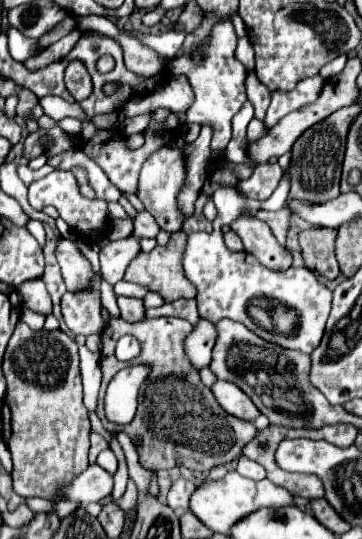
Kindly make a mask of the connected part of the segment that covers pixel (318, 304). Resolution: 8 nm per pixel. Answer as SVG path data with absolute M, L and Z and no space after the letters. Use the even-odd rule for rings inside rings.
M284 176L284 178L282 178L282 182L280 182L280 186L278 186L278 188L276 188L276 192L274 192L274 194L272 194L272 196L270 196L270 198L268 198L268 200L266 200L266 202L258 202L258 200L250 200L250 198L244 198L244 200L242 200L242 198L240 198L240 196L238 196L238 194L236 194L236 190L234 190L234 188L218 188L218 190L214 190L214 194L212 194L212 200L214 200L214 204L216 204L216 210L218 210L218 214L216 214L216 218L214 218L214 222L212 222L212 224L213 224L213 231L212 231L212 234L208 234L208 232L192 232L192 234L188 234L188 240L186 240L186 246L184 246L184 254L182 254L182 268L184 268L184 276L186 276L186 278L188 278L188 280L190 280L190 282L192 282L192 284L194 284L194 286L196 286L196 292L198 292L198 294L196 294L196 302L198 302L198 312L200 312L200 318L204 318L204 320L210 320L210 322L212 322L212 324L216 324L216 322L218 322L218 320L222 320L222 318L230 318L230 320L234 320L234 322L242 322L242 324L244 324L244 326L246 326L246 328L250 328L250 330L252 330L252 332L256 332L256 334L258 334L258 336L262 336L262 338L264 338L264 340L268 340L268 342L274 342L274 344L278 344L278 346L282 346L282 348L292 348L292 350L300 350L300 352L306 352L306 354L310 354L310 352L312 352L312 350L314 350L314 348L316 348L316 346L318 346L318 342L320 342L320 340L322 340L322 334L324 334L324 326L326 326L326 320L328 320L328 314L330 314L330 302L332 302L332 292L330 292L330 290L328 290L328 286L326 286L326 284L322 284L322 282L320 282L320 280L318 280L318 278L316 278L316 274L314 274L314 272L312 272L312 270L308 270L308 268L304 268L304 266L302 266L302 268L294 268L294 266L290 266L290 268L288 268L288 270L270 270L270 268L266 268L266 266L262 266L262 264L260 264L260 262L258 262L258 260L256 260L256 258L254 258L254 256L252 256L252 254L246 254L246 252L244 252L244 250L242 250L242 252L230 252L230 250L227 250L227 249L225 249L225 244L224 244L224 238L223 238L223 232L222 232L222 226L228 226L228 224L232 224L232 220L236 220L236 218L238 218L238 216L240 216L240 214L242 214L242 212L244 212L244 208L250 208L250 210L280 210L280 208L282 208L282 206L284 206L284 202L286 202L286 198L288 198L288 190L290 190L290 182L288 182L288 178L286 178L286 176ZM262 300L264 300L264 302L266 302L266 300L272 300L272 302L280 302L280 306L282 306L282 308L286 308L286 312L284 312L284 314L282 314L282 312L280 312L280 314L276 314L276 312L274 312L274 308L270 308L270 306L268 306L268 304L260 304L260 302L262 302ZM250 306L252 306L252 308L264 308L264 310L266 310L266 312L268 312L268 316L270 316L270 322L268 322L268 324L262 324L262 322L260 322L260 324L258 324L258 322L256 322L256 320L252 320L252 318L250 318L250 316L248 316L248 310L250 310Z

